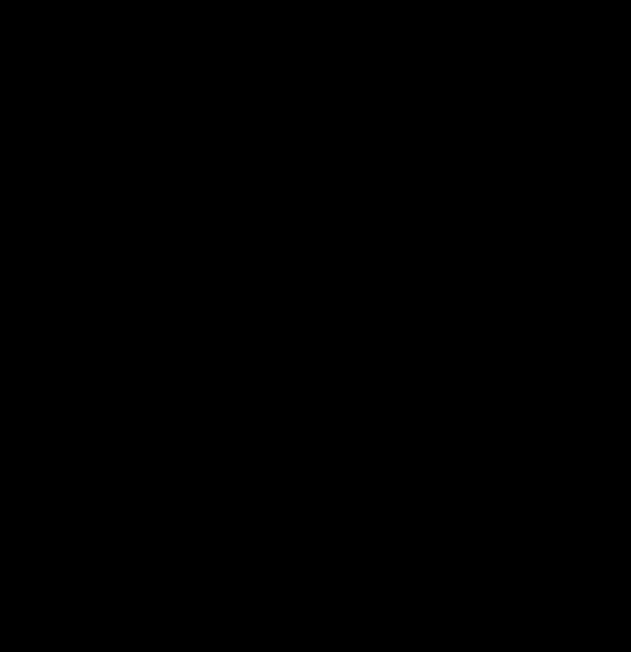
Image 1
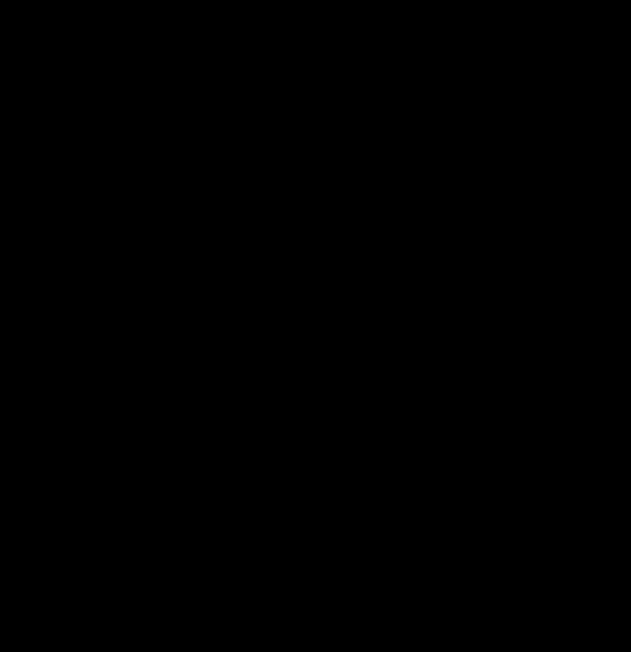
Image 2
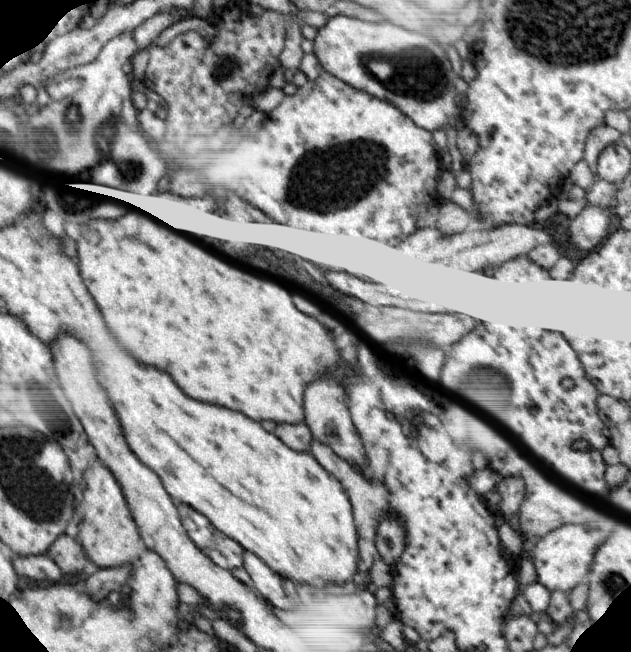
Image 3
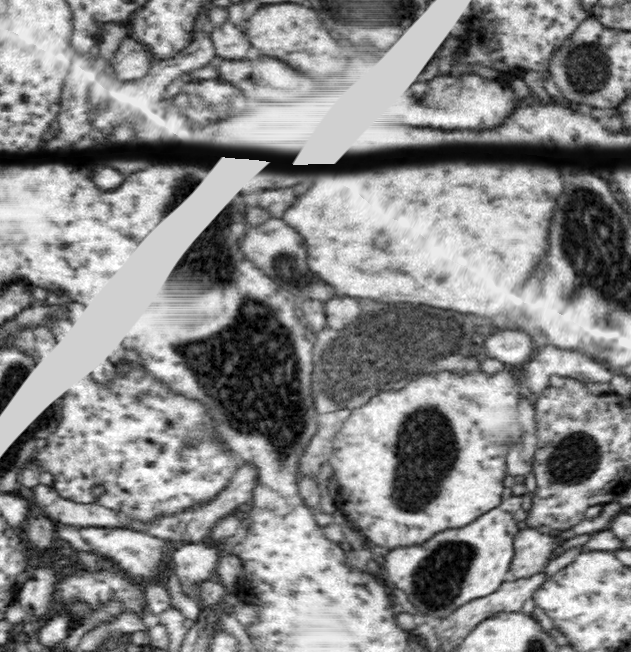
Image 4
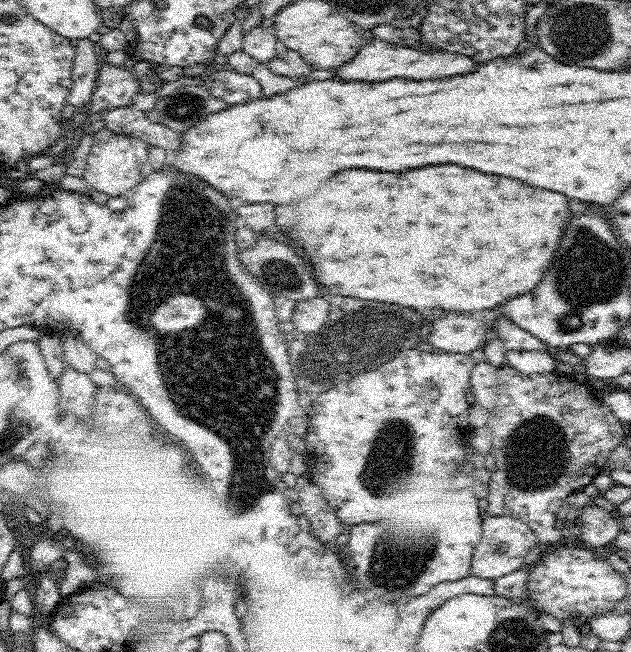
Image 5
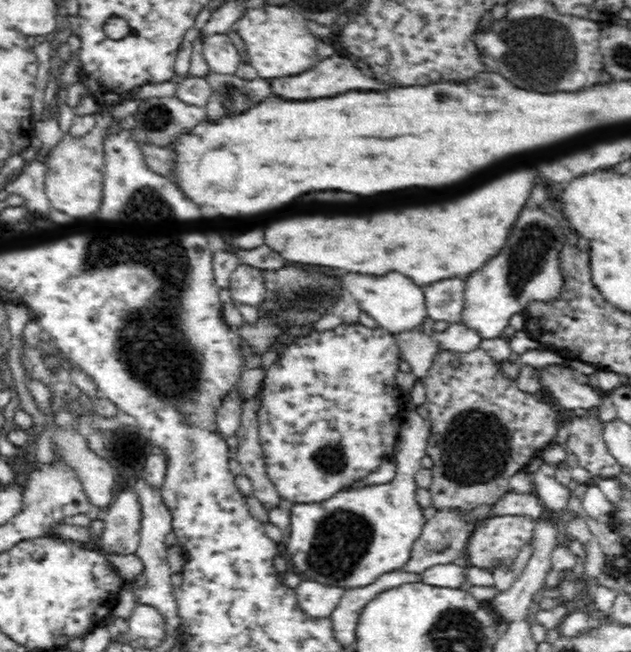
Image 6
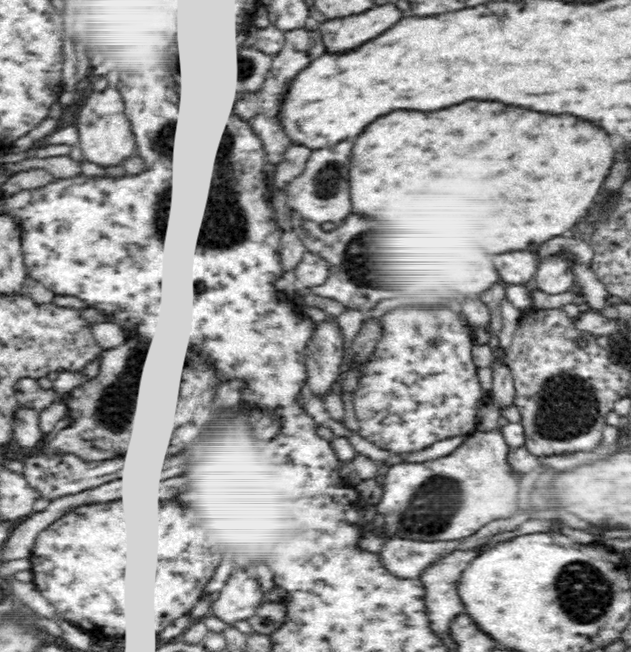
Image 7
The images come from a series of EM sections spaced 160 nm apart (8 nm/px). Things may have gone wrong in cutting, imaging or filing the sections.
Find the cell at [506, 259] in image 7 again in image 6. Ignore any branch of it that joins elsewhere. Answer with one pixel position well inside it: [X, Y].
[446, 303]

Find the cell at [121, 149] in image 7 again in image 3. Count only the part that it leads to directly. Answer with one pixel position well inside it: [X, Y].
[358, 613]

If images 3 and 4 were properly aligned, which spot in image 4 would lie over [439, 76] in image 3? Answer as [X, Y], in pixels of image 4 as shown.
[429, 600]

